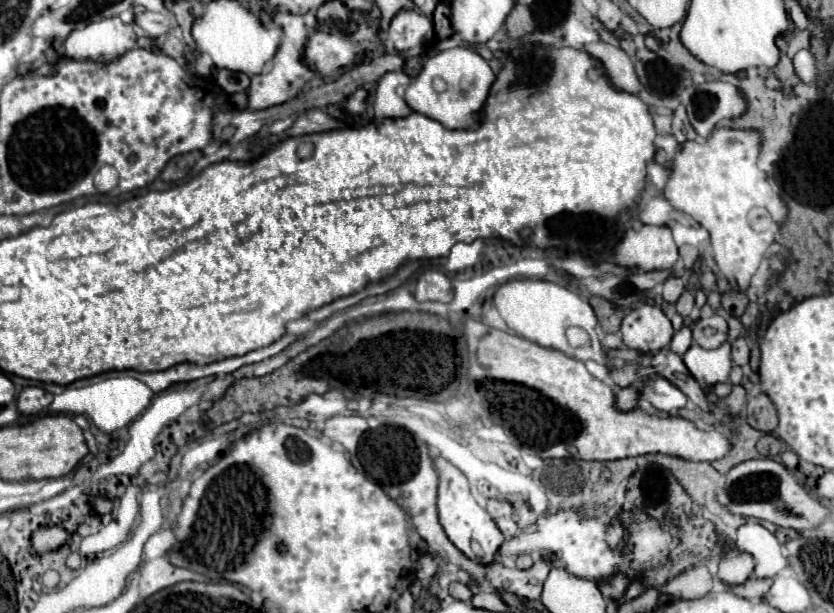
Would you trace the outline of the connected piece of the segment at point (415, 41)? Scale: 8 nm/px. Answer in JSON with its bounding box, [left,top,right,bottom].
[386,9,434,53]

